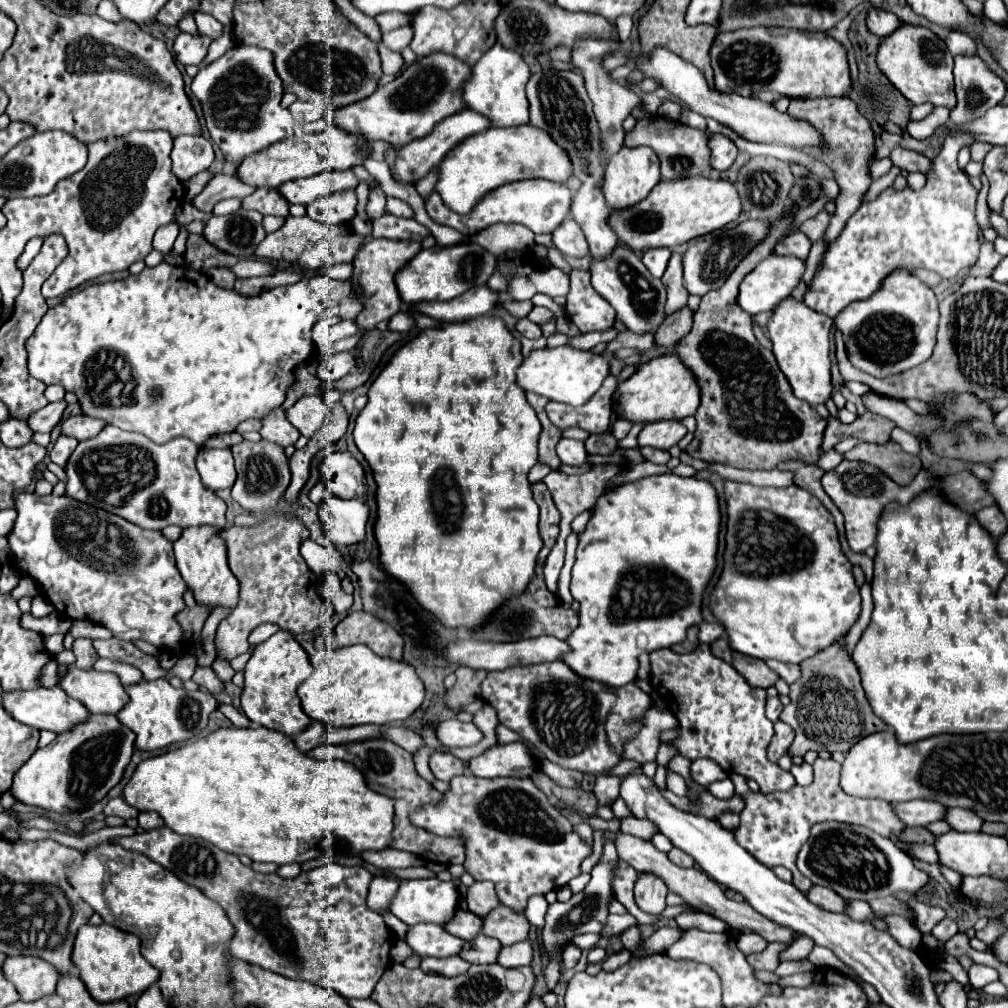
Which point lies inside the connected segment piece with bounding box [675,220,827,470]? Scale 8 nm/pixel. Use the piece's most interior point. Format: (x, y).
(748, 418)

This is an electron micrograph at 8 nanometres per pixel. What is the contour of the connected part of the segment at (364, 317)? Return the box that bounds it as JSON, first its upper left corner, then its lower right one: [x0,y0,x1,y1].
[353,238,421,330]

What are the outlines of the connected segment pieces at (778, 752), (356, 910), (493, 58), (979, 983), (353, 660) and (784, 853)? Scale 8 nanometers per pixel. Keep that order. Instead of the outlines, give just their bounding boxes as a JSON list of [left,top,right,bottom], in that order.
[[767,720,795,762],[109,828,391,1000],[463,42,531,126],[969,964,999,990],[297,644,425,728],[731,758,907,894]]

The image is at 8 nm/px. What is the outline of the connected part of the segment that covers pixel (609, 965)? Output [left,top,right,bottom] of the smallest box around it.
[601,948,631,972]

